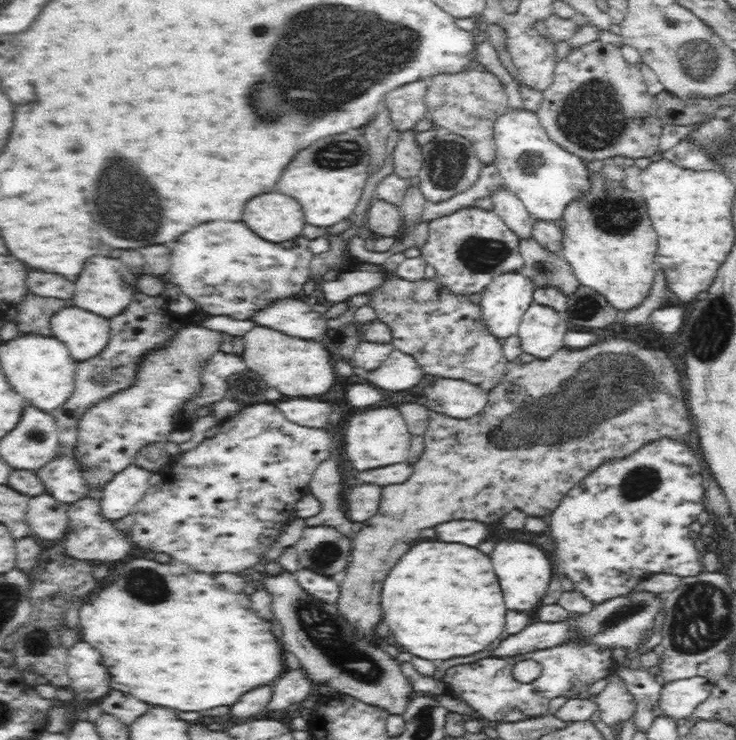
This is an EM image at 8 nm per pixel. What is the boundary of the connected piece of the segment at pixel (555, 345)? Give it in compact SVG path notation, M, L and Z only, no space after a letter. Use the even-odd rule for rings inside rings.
M532 304L523 315L517 335L524 354L548 360L564 349L564 337L569 329L565 317L552 308Z

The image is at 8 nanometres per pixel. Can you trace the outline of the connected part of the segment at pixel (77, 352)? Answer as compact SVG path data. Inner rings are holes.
M66 307L50 318L48 330L53 338L68 348L69 355L82 363L100 355L108 346L111 324L92 312L80 308Z

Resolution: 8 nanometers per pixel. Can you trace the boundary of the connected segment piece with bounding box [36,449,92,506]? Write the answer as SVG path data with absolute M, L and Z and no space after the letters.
M71 449L64 456L58 454L58 458L54 457L36 473L44 483L45 492L51 494L58 503L69 506L92 496L88 487L84 486L84 479L80 476L80 470L77 470L76 459L72 459Z

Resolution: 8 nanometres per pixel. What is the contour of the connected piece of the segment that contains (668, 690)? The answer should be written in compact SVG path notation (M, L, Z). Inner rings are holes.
M696 675L694 678L663 683L657 713L680 719L690 716L692 710L704 702L713 688L712 678Z

